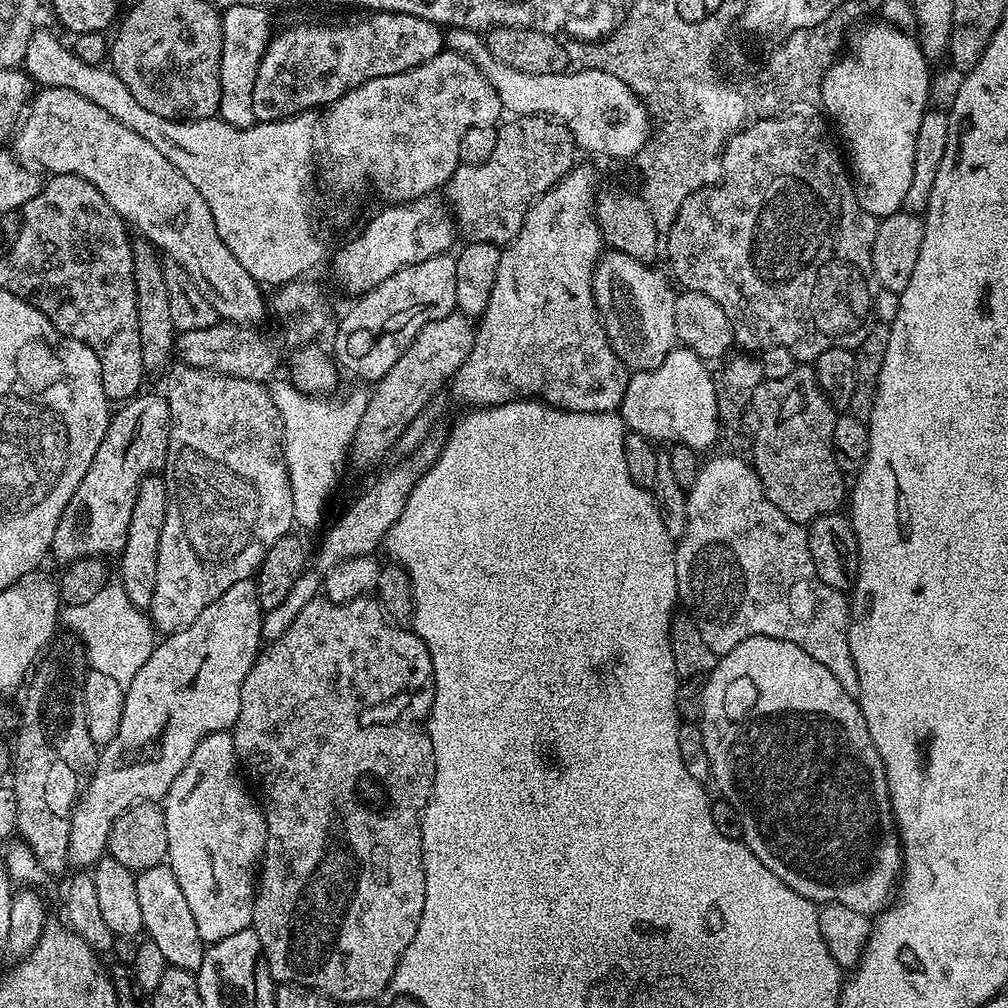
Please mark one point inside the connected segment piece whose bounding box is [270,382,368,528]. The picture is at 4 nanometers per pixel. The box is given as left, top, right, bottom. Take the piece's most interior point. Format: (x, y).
(318, 430)

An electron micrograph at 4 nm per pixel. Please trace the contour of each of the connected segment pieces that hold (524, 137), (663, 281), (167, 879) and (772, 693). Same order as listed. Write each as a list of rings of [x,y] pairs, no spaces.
[[[518,116],[505,119],[499,125],[494,154],[481,164],[460,164],[446,185],[446,203],[451,211],[456,231],[467,243],[486,242],[503,246],[518,234],[524,216],[543,192],[549,192],[577,163],[578,149],[570,130],[560,120],[550,116]]]
[[[634,258],[620,260],[620,276],[592,275],[592,293],[604,332],[621,365],[632,372],[656,368],[677,347],[674,306],[678,292],[673,281],[665,276]]]
[[[167,863],[154,866],[137,875],[136,885],[138,886],[138,907],[142,910],[142,922],[147,939],[152,940],[154,946],[158,946],[158,950],[162,950],[162,958],[166,958],[171,967],[181,968],[187,972],[199,972],[204,961],[206,945],[204,939],[198,934],[198,926],[194,923],[194,914],[190,914],[186,894],[182,894],[182,886],[178,886],[178,878],[172,869],[168,867]]]
[[[765,636],[746,638],[741,644],[734,646],[734,650],[719,657],[703,684],[698,723],[702,730],[702,742],[706,742],[706,758],[710,758],[710,780],[711,783],[716,783],[716,788],[720,791],[717,793],[723,799],[730,801],[738,812],[744,812],[741,822],[742,826],[748,824],[748,832],[742,837],[743,843],[748,845],[766,870],[778,874],[780,881],[786,882],[789,892],[802,894],[804,900],[811,900],[820,906],[841,903],[869,918],[883,912],[890,893],[897,887],[902,876],[902,845],[900,833],[896,831],[896,817],[892,815],[892,799],[884,777],[884,763],[870,738],[859,703],[853,696],[846,694],[846,690],[842,690],[842,685],[838,683],[838,678],[834,678],[834,674],[830,674],[830,670],[826,670],[822,662],[806,654],[806,650],[802,650],[794,642]]]

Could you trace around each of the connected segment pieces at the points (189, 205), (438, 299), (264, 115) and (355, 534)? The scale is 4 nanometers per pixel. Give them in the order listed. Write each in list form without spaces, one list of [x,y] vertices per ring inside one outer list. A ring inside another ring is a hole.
[[[41,87],[15,129],[15,140],[17,160],[45,168],[48,174],[89,180],[103,196],[116,192],[114,203],[121,220],[136,227],[152,248],[190,274],[210,306],[214,306],[217,317],[233,324],[256,326],[264,312],[266,316],[266,296],[260,293],[261,285],[246,274],[242,262],[222,242],[210,206],[206,206],[206,198],[198,194],[194,182],[150,146],[146,138],[136,137],[130,126],[110,118],[102,106],[94,106],[90,98],[82,98],[74,90]]]
[[[445,254],[434,258],[426,258],[426,262],[411,264],[394,274],[390,274],[390,278],[386,278],[386,282],[374,286],[359,297],[353,307],[356,310],[356,314],[370,316],[370,320],[376,314],[372,310],[378,310],[378,324],[376,326],[380,326],[380,320],[388,320],[400,308],[406,308],[406,306],[410,308],[410,306],[418,304],[418,308],[424,308],[424,310],[420,310],[418,316],[428,316],[428,322],[434,322],[438,318],[446,318],[451,312],[457,311],[457,275],[455,255]],[[380,310],[382,310],[382,316],[380,316]]]
[[[373,11],[371,14],[361,15],[356,21],[360,25],[360,28],[356,28],[356,36],[360,36],[360,72],[262,72],[259,69],[254,79],[255,119],[260,122],[282,120],[286,116],[296,116],[299,112],[323,109],[338,98],[342,98],[350,90],[362,86],[367,80],[386,78],[390,74],[402,74],[414,66],[422,66],[446,48],[441,25],[426,22],[426,18],[414,18],[410,14],[401,12]]]
[[[400,464],[389,472],[384,472],[336,521],[332,529],[324,536],[320,549],[314,552],[314,560],[323,566],[335,566],[344,560],[352,560],[355,556],[366,556],[375,553],[376,546],[385,539],[389,529],[402,514],[412,493],[412,485],[418,479],[415,472],[408,464]]]

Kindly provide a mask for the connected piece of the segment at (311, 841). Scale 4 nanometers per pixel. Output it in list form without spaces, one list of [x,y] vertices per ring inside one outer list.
[[[359,596],[357,600],[345,604],[332,604],[326,598],[311,600],[298,614],[298,618],[290,622],[288,629],[257,655],[246,674],[240,691],[238,722],[231,733],[237,761],[250,780],[252,775],[251,783],[256,783],[264,795],[262,807],[268,827],[268,841],[264,843],[262,867],[258,872],[258,891],[252,903],[252,927],[260,939],[264,960],[268,963],[268,972],[273,981],[303,984],[341,1005],[372,1000],[383,988],[391,985],[398,962],[418,930],[422,906],[426,902],[420,817],[432,796],[432,779],[436,773],[432,743],[426,731],[431,708],[432,663],[428,647],[415,632],[389,620],[379,600],[368,596]]]

